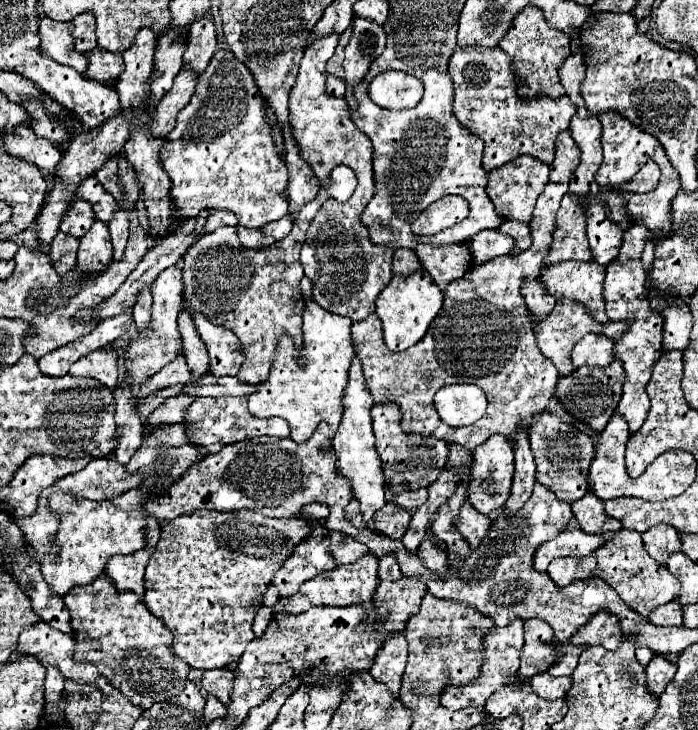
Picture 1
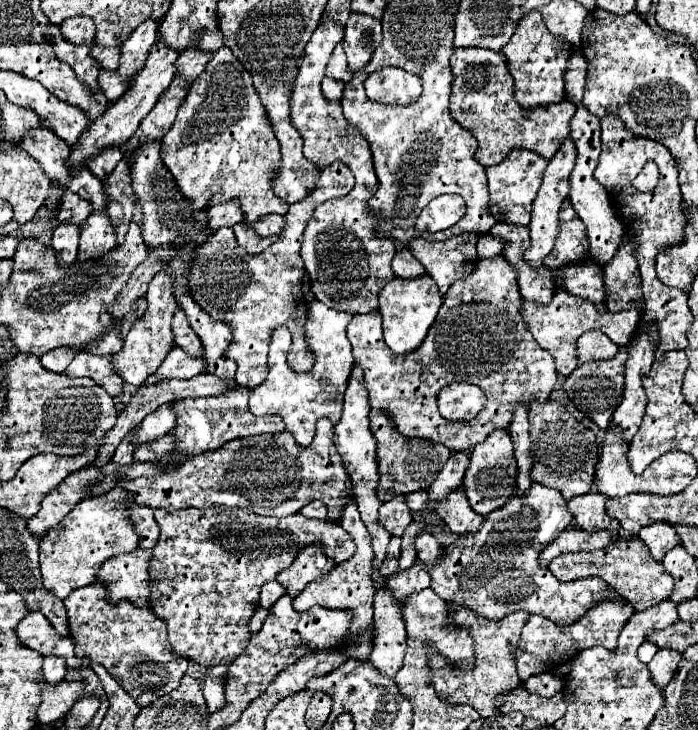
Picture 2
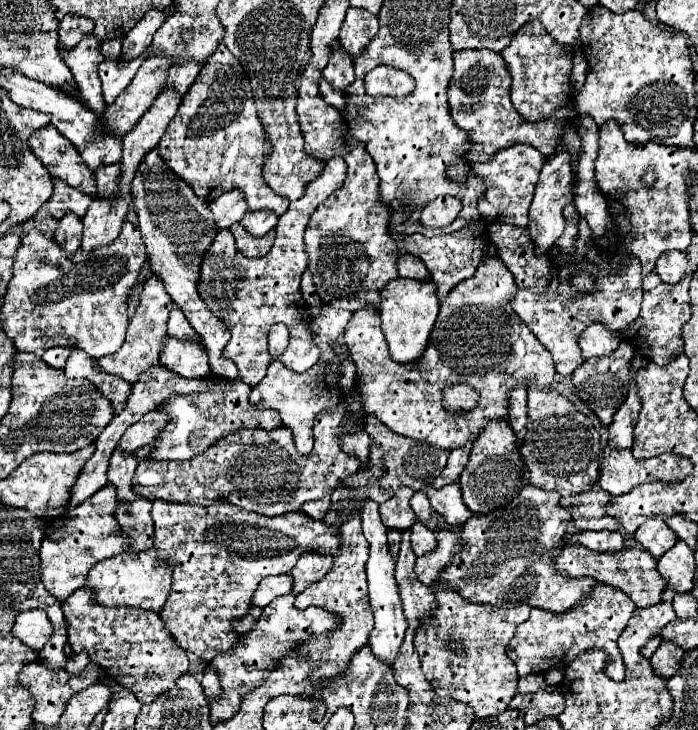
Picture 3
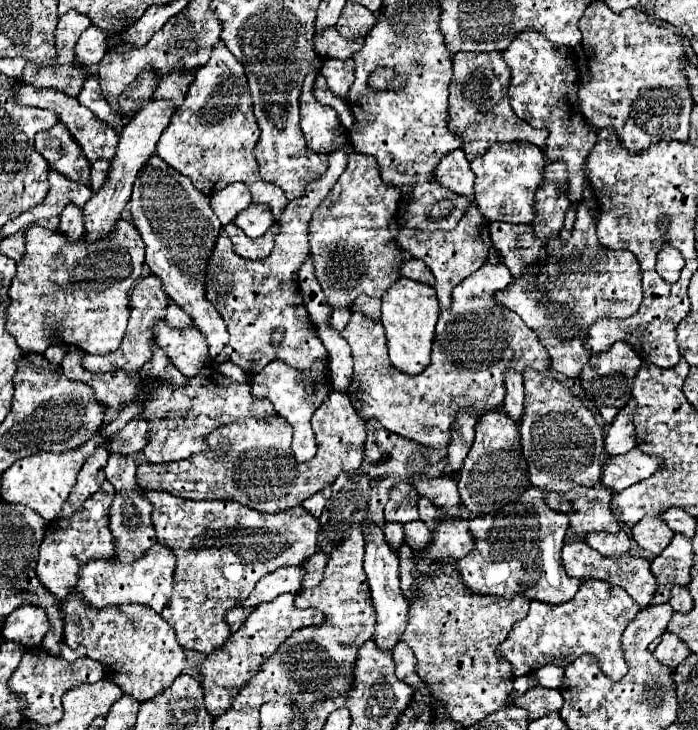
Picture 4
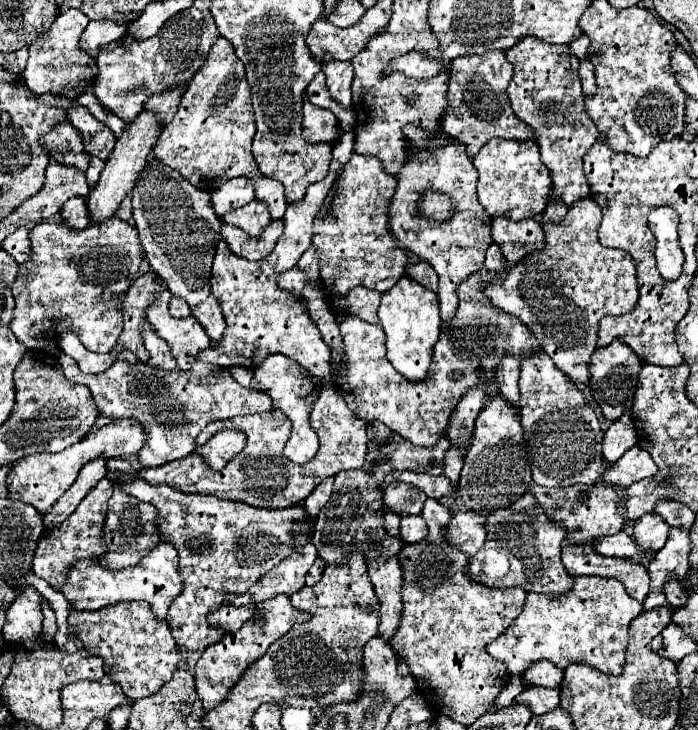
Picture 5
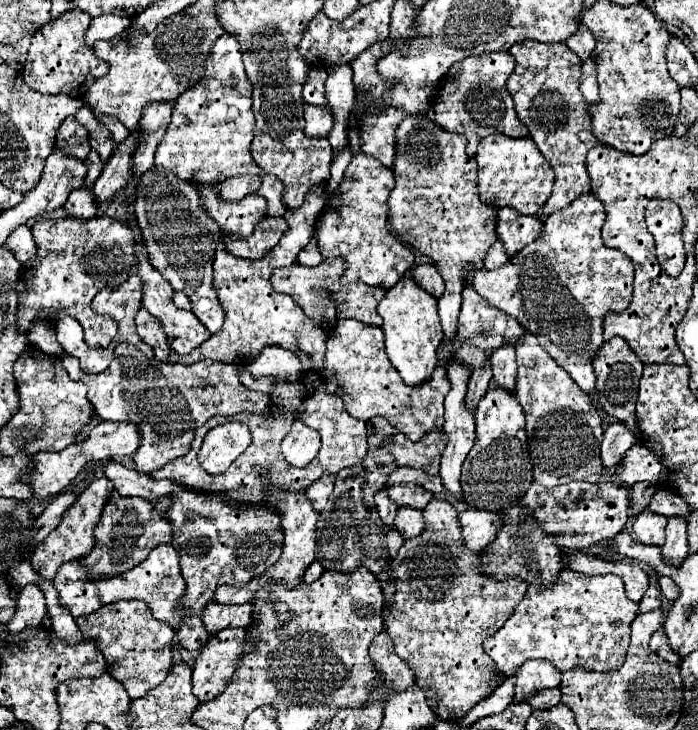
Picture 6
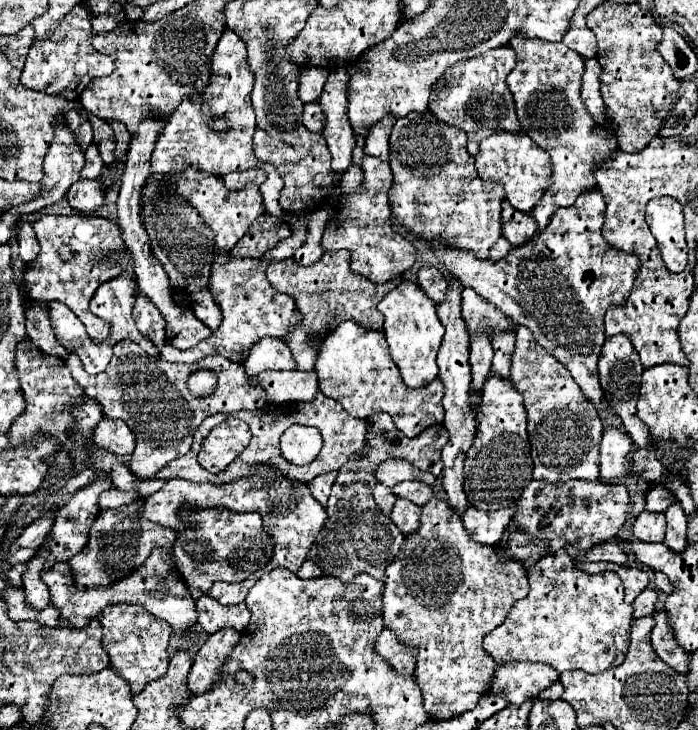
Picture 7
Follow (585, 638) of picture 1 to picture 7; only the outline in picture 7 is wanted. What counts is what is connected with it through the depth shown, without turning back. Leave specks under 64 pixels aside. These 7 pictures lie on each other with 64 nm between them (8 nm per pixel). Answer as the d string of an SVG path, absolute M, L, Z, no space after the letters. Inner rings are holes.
M564 548L556 550L552 556L544 556L538 560L532 570L528 570L530 592L526 598L514 602L506 620L494 628L484 638L484 650L496 660L530 660L542 662L556 668L558 674L564 670L580 668L584 672L602 672L612 666L624 662L628 644L630 644L630 626L632 626L632 604L624 602L624 588L616 572L588 574L576 568L574 560L564 552Z

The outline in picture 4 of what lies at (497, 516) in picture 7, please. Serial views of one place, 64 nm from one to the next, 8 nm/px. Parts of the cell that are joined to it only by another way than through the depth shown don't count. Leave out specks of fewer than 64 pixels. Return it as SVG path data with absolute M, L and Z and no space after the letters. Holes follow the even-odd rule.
M448 518L436 528L434 540L428 546L430 560L462 558L474 550L474 536L468 528L468 518Z

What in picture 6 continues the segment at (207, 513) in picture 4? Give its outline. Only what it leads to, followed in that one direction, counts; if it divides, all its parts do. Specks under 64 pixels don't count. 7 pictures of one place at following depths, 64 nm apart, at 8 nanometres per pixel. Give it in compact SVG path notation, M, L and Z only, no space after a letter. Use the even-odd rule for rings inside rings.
M104 460L104 474L112 480L120 496L142 496L150 502L162 494L176 496L168 520L174 534L172 546L180 556L180 570L186 580L186 598L182 600L182 606L190 608L190 616L176 630L176 634L186 650L198 650L210 638L204 630L200 614L204 604L214 600L216 586L244 586L248 580L266 572L280 558L282 536L280 524L276 524L276 512L268 512L266 508L232 508L230 504L220 504L220 500L206 500L186 488L180 490L172 480L154 480L114 460Z

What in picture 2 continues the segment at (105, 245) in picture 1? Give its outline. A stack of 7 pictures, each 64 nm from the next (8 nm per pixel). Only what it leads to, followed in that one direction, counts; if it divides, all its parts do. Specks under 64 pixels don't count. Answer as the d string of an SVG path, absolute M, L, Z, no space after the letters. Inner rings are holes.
M94 210L82 226L78 256L80 260L102 256L112 246L116 246L116 224L106 210Z

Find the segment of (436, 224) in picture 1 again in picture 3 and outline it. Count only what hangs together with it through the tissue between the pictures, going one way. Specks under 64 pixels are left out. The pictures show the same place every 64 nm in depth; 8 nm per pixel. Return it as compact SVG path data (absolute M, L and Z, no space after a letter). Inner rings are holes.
M440 196L424 208L420 222L432 228L440 228L450 224L458 216L458 212L460 212L460 200L456 200L454 196Z

